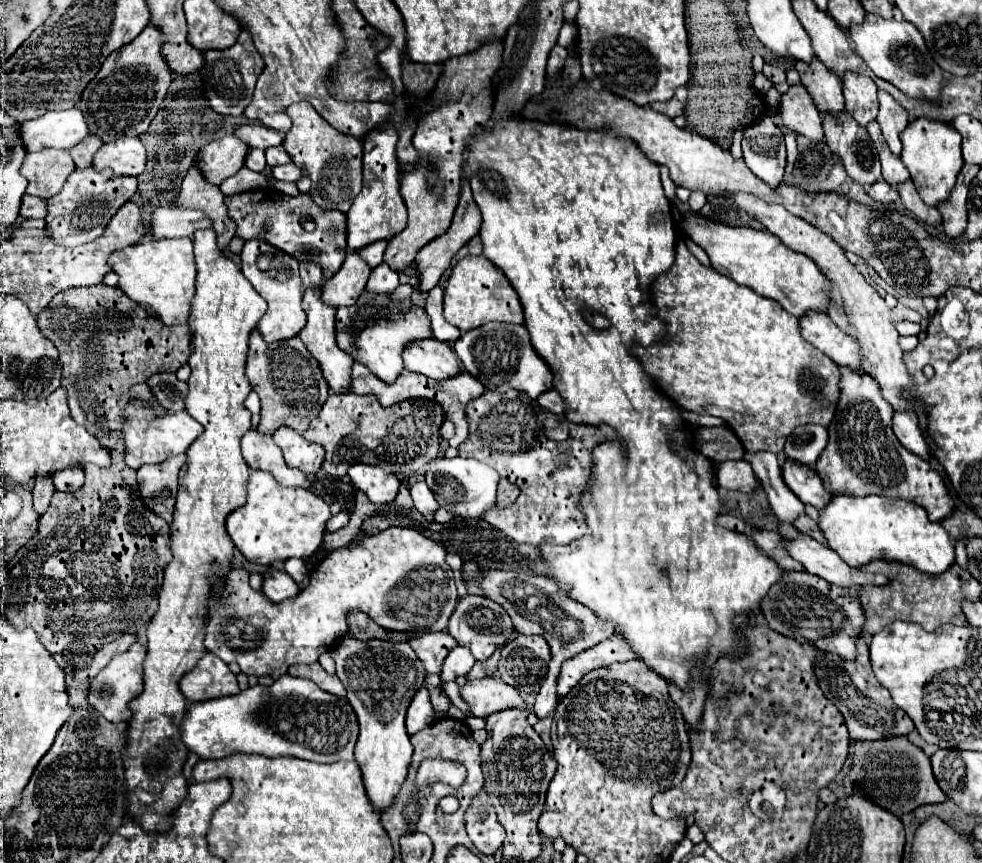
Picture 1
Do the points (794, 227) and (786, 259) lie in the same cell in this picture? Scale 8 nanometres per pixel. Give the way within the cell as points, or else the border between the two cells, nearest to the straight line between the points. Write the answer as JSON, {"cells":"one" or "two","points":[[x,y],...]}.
{"cells":"two","points":[[766,230],[777,236],[790,250],[808,256],[828,279],[830,305],[826,311]]}

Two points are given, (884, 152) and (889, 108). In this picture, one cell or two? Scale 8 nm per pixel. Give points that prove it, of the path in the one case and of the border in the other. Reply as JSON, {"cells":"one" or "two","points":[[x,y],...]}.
{"cells":"two","points":[[876,119],[890,150],[900,157]]}

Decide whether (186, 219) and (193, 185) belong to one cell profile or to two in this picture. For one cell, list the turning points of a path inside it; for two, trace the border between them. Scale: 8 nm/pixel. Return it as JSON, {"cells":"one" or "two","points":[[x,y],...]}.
{"cells":"two","points":[[172,206],[178,208],[198,209],[202,212],[205,212],[205,215],[209,217],[211,221],[213,221],[212,228]]}

